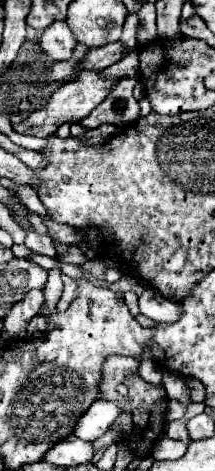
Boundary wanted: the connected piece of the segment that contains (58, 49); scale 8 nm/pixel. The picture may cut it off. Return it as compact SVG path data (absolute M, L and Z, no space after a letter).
M59 20L41 32L37 44L49 60L69 60L77 40L73 40L73 32L69 32L65 20Z

